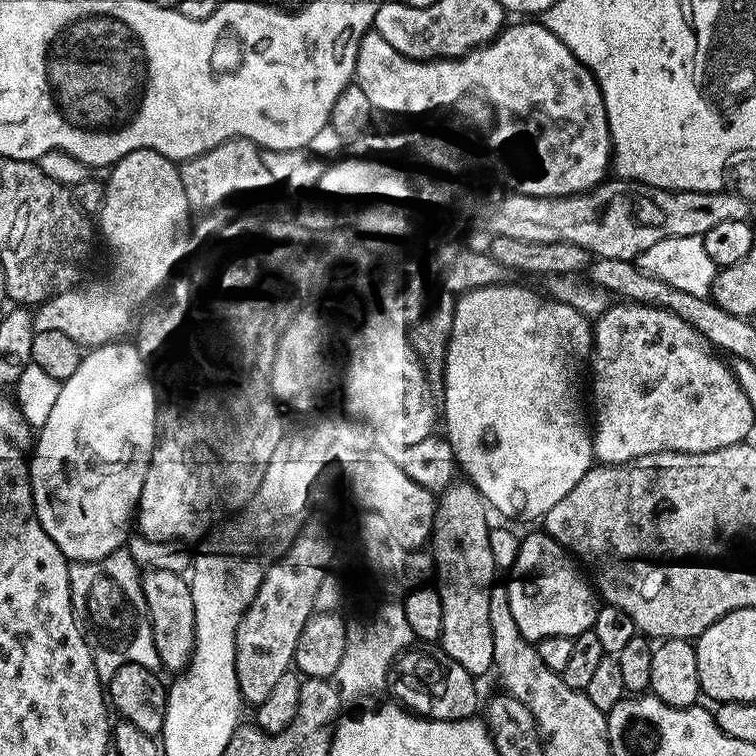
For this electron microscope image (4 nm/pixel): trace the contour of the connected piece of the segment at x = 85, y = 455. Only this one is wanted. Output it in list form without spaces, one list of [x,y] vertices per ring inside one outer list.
[[[113,342],[111,344],[97,344],[95,348],[85,351],[78,362],[78,370],[70,374],[70,378],[62,381],[58,390],[58,398],[54,398],[54,410],[50,410],[50,418],[46,418],[44,425],[38,429],[34,440],[34,451],[30,456],[28,476],[32,479],[32,501],[38,522],[42,530],[62,550],[62,554],[70,562],[93,563],[104,559],[119,548],[125,547],[134,524],[136,506],[140,502],[142,486],[146,482],[146,470],[152,461],[152,451],[156,448],[156,386],[154,377],[148,367],[148,362],[142,358],[132,342]]]

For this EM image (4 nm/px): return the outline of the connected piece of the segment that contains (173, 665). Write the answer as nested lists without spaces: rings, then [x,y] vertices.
[[[162,569],[145,571],[140,577],[140,584],[149,622],[152,624],[153,642],[160,659],[160,667],[164,670],[169,668],[172,674],[179,674],[192,661],[196,641],[192,585],[183,575],[168,573]]]

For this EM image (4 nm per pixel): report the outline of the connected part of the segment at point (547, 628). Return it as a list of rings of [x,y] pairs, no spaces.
[[[537,530],[521,539],[520,553],[510,569],[512,577],[506,581],[506,587],[514,622],[518,622],[525,639],[539,642],[551,636],[573,637],[591,629],[596,621],[598,593],[586,576],[584,581],[583,574],[568,549],[547,532]]]

